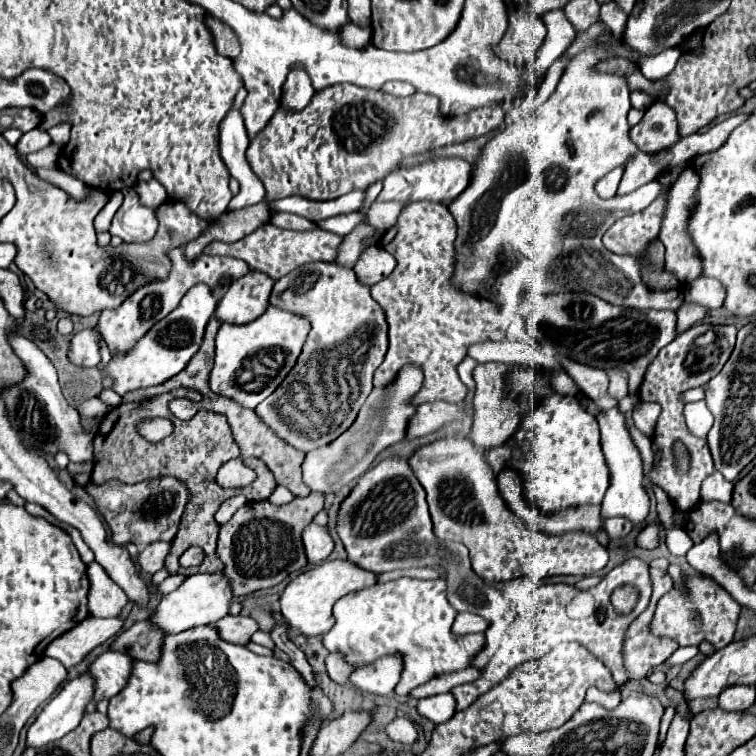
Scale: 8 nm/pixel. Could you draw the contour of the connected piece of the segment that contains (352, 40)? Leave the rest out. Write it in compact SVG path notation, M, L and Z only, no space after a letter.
M350 21L340 28L339 35L342 43L349 48L362 49L371 44L371 30L361 28Z

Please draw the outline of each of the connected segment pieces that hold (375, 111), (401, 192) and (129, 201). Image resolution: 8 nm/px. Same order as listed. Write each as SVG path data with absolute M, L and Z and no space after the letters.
M353 84L327 86L315 92L311 102L301 112L287 112L279 107L267 126L249 146L249 166L267 188L267 198L303 196L309 200L333 200L351 190L365 190L369 184L383 180L397 164L413 154L435 150L447 144L459 144L483 136L503 122L505 110L473 110L463 116L445 118L439 112L439 100L425 92L415 92L409 98L395 98L379 90L365 90Z
M437 158L433 162L415 166L415 168L397 168L383 180L383 190L377 196L377 202L411 202L411 200L433 200L433 202L451 202L467 186L471 178L471 164L461 158Z
M133 188L123 190L123 204L117 210L109 228L111 236L119 236L123 242L147 242L157 232L155 210L139 204L139 194Z

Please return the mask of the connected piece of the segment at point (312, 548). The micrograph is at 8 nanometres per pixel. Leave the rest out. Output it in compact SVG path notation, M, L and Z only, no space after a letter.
M309 524L303 530L303 546L305 546L309 564L319 564L333 552L333 540L327 528L317 526L317 524Z

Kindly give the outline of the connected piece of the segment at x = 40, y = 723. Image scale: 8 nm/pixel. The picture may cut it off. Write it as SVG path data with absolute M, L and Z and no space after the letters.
M87 674L69 680L29 726L27 748L51 744L69 734L81 722L83 708L91 700L91 694L93 682Z

